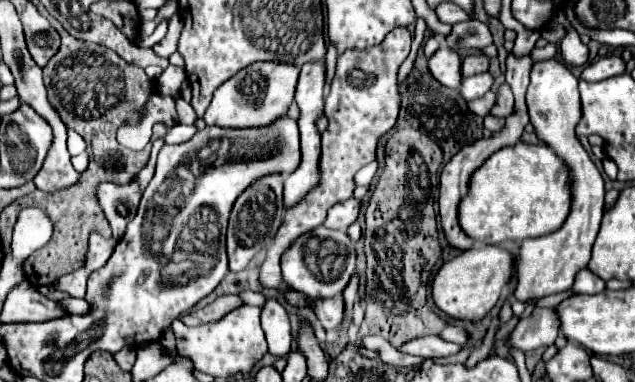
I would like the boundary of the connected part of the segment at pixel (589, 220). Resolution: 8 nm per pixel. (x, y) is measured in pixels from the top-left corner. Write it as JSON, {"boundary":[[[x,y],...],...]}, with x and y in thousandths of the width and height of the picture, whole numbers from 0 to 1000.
{"boundary":[[[874,152],[846,162],[836,183],[836,220],[830,230],[830,288],[836,325],[843,330],[846,356],[871,387],[890,424],[899,435],[899,471],[902,471],[902,534],[899,560],[890,576],[890,586],[852,623],[830,623],[817,644],[817,696],[814,696],[814,743],[811,743],[811,785],[830,796],[827,817],[836,817],[846,796],[846,785],[890,764],[902,749],[906,717],[918,702],[924,702],[924,686],[931,681],[931,649],[943,607],[943,586],[950,571],[950,466],[937,429],[931,424],[928,403],[918,393],[906,356],[906,330],[912,319],[912,236],[909,236],[909,204]]]}

